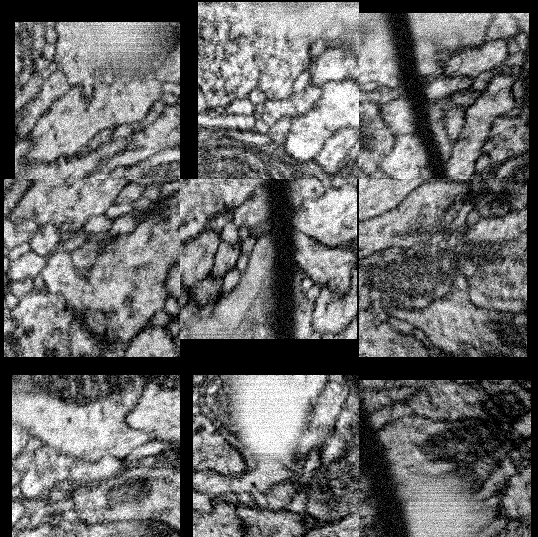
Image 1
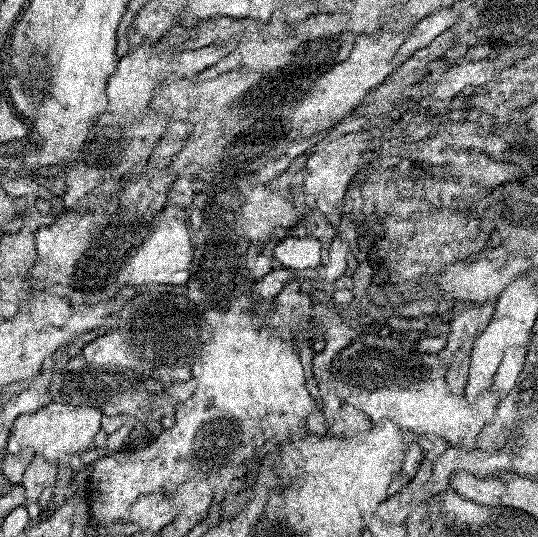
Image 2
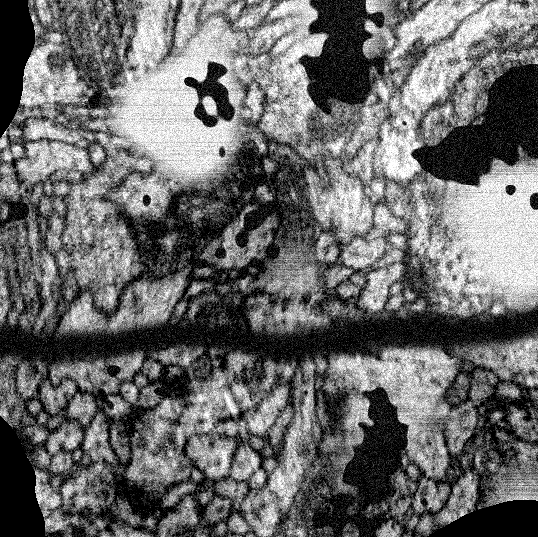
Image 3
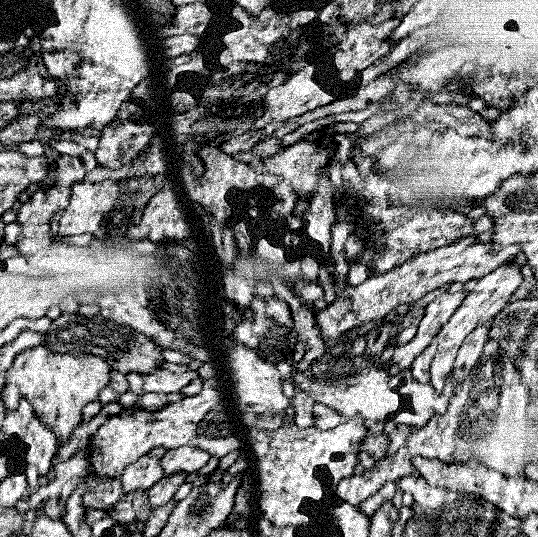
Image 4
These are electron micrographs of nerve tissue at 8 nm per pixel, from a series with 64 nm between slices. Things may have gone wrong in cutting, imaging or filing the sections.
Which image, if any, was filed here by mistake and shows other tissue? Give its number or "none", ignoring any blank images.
none

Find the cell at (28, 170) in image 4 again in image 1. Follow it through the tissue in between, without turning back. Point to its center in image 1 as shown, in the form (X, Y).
(225, 526)

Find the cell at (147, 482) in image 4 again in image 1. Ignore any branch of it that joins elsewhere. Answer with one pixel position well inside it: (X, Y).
(197, 260)

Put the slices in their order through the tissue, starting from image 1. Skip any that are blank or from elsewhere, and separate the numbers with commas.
1, 3, 2, 4

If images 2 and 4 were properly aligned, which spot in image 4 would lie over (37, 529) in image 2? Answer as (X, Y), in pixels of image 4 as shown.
(35, 495)

